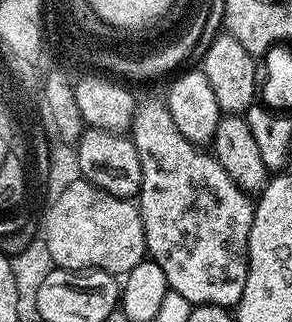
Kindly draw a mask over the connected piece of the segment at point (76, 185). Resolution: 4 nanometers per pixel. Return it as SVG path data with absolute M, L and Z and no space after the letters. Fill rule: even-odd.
M81 179L68 185L53 198L54 206L46 213L44 238L51 251L53 264L59 269L103 269L115 275L124 275L136 267L136 263L147 260L146 236L142 211L133 200L108 195L91 181Z

